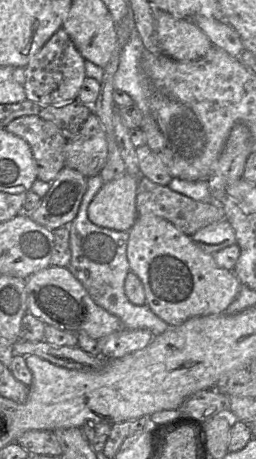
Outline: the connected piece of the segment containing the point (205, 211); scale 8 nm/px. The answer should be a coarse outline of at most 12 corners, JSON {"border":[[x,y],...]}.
{"border":[[144,176],[137,217],[161,217],[188,236],[225,219],[219,204],[195,201]]}

